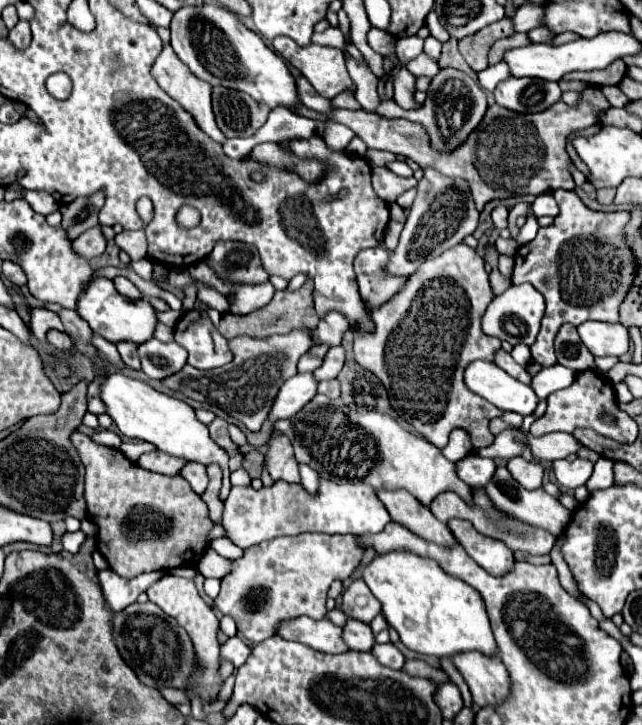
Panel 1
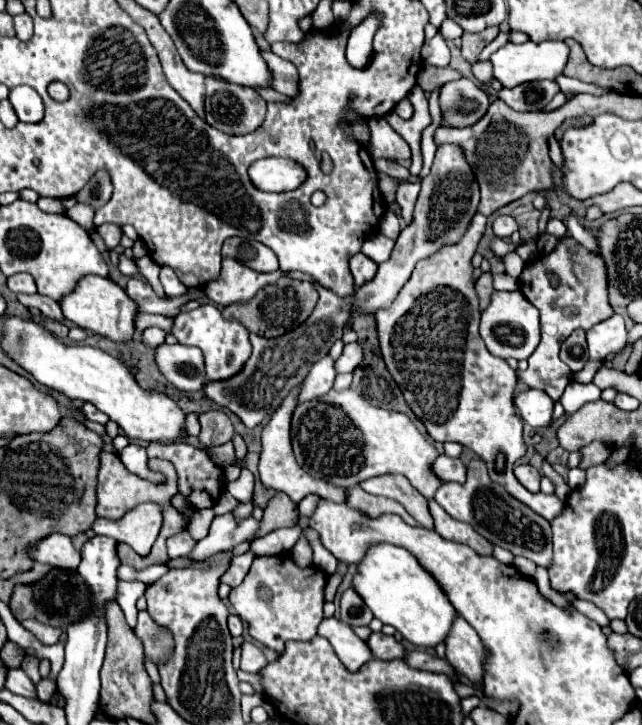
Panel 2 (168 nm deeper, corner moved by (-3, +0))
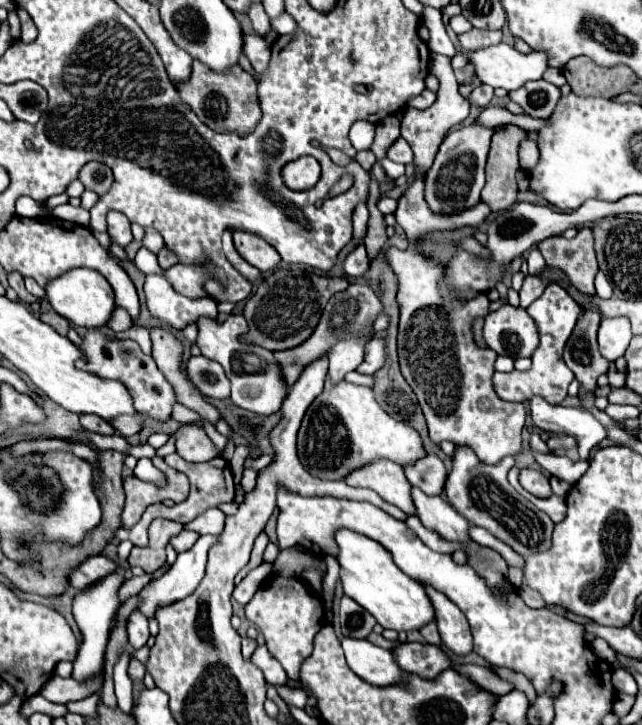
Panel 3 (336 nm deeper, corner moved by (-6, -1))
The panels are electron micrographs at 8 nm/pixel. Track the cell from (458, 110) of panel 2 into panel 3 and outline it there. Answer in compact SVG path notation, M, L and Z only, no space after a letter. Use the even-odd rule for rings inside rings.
M479 85L479 87L475 87L475 89L471 91L471 95L467 97L469 103L477 103L479 107L487 107L491 99L493 99L493 89L487 87L487 85Z

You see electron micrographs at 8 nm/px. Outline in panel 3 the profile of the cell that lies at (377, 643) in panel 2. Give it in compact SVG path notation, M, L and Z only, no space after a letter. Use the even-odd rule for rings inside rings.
M399 643L393 655L403 671L419 675L427 681L451 667L451 659L441 651L441 647L429 643Z

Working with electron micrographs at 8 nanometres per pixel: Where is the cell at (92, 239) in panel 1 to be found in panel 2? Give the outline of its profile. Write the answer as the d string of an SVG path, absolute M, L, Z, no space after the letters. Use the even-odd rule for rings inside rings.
M102 224L96 228L96 232L102 236L106 250L114 250L120 242L120 236L122 236L122 228L116 224Z

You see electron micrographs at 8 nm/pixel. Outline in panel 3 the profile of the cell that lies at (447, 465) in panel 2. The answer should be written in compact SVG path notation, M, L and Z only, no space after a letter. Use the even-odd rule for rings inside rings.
M425 455L413 465L405 465L403 471L407 481L427 495L439 495L447 479L445 465L437 455Z

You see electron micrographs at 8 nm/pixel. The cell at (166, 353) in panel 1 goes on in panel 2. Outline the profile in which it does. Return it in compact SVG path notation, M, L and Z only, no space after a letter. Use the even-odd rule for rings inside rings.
M160 344L156 348L156 366L178 390L202 390L204 380L208 380L204 374L202 352L194 346Z

